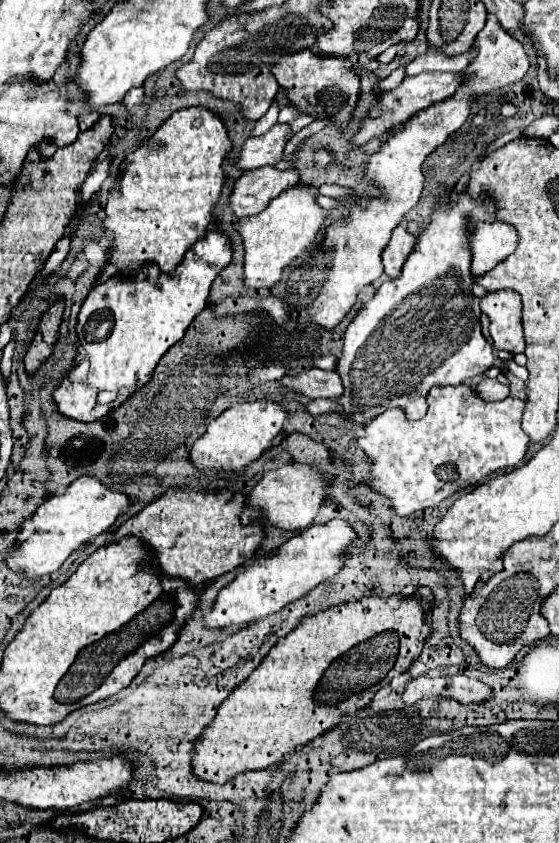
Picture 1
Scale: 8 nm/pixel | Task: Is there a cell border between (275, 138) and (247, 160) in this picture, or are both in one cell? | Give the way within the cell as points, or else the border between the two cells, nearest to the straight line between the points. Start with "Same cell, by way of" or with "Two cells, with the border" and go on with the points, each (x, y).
Same cell, by way of (254, 157)

